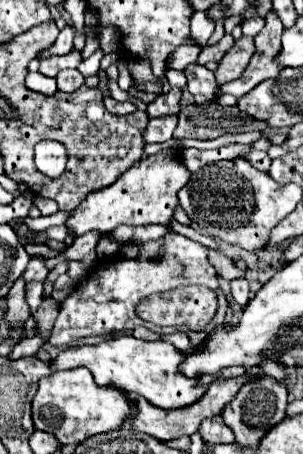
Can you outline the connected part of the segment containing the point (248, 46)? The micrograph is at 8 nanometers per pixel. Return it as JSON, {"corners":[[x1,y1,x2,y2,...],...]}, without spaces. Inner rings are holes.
{"corners":[[242,37,234,43,230,51,224,53,224,57,218,61,218,67,214,71,216,83,224,85,228,81,234,81,242,75,246,69,246,63,250,61,250,55,254,53,254,39,252,37]]}

